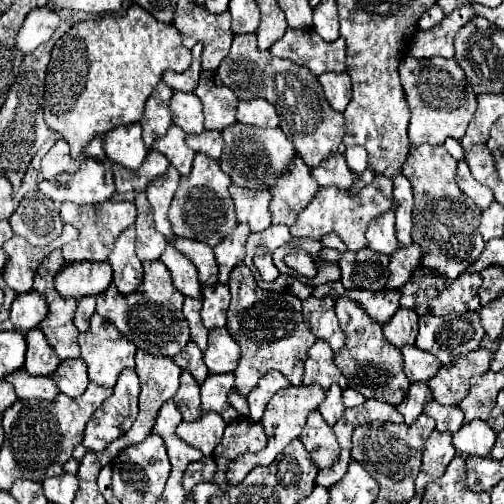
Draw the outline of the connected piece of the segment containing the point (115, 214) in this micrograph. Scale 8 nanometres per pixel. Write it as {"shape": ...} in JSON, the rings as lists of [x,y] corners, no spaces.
{"shape":[[[106,201],[100,205],[74,205],[74,203],[64,203],[60,209],[62,221],[74,225],[80,235],[76,241],[70,241],[68,245],[64,245],[62,255],[66,261],[106,261],[112,245],[118,237],[118,233],[130,225],[134,225],[136,221],[136,207],[130,201]]]}

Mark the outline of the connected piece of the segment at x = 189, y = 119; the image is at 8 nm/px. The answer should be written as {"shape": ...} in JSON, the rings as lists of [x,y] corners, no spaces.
{"shape":[[[176,91],[170,101],[170,113],[174,123],[184,133],[200,133],[204,131],[202,123],[202,105],[200,99],[194,93],[182,93]]]}

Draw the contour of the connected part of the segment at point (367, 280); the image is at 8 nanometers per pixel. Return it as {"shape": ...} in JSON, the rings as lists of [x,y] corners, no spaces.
{"shape":[[[370,247],[360,251],[344,251],[340,257],[340,281],[346,289],[382,291],[388,279],[388,261],[388,255],[376,253]]]}

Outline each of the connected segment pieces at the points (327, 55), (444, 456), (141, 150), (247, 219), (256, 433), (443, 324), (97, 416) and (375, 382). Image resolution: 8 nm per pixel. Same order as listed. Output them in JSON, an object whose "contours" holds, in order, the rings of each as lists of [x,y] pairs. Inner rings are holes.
{"contours":[[[[286,29],[282,39],[278,39],[270,53],[280,59],[290,59],[298,65],[304,65],[312,75],[322,75],[328,71],[342,73],[346,71],[346,43],[342,37],[328,43],[314,29]]],[[[432,431],[424,443],[422,467],[415,480],[415,491],[424,491],[434,479],[442,477],[454,453],[456,449],[452,445],[452,433]]],[[[140,123],[120,125],[112,129],[104,137],[104,151],[114,163],[128,167],[128,169],[138,169],[148,153],[142,141]]],[[[230,185],[228,191],[236,207],[238,223],[246,223],[250,231],[264,231],[270,225],[270,193],[266,189],[244,189]]],[[[238,419],[226,425],[220,445],[214,449],[212,457],[216,463],[216,477],[210,479],[214,485],[222,485],[224,481],[224,465],[228,465],[232,459],[238,457],[238,453],[256,453],[266,447],[266,433],[260,423],[240,423]]],[[[468,311],[460,315],[422,315],[418,321],[416,347],[434,353],[434,357],[448,365],[456,357],[480,347],[484,329],[478,313]]],[[[124,369],[114,385],[112,395],[104,405],[92,413],[84,429],[82,445],[88,451],[104,451],[106,445],[124,435],[138,415],[140,381],[134,369]]],[[[338,299],[336,315],[346,335],[346,343],[334,355],[334,365],[344,373],[348,387],[360,391],[366,399],[378,399],[390,405],[398,405],[410,387],[410,381],[402,369],[402,353],[386,341],[382,327],[376,325],[376,321],[368,317],[368,313],[364,313],[364,307],[360,303],[352,299]]]]}

